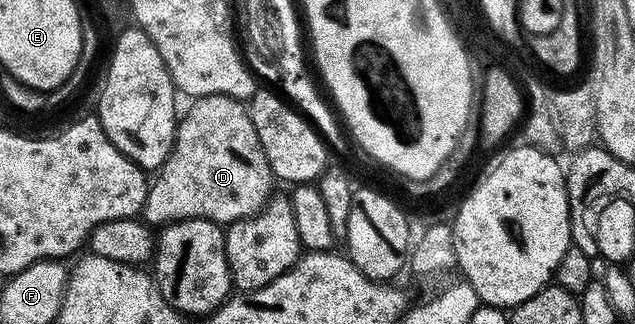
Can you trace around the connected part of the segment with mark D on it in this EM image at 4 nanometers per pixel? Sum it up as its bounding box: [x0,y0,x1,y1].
[142,95,274,227]

